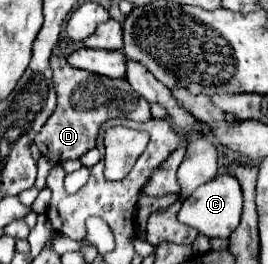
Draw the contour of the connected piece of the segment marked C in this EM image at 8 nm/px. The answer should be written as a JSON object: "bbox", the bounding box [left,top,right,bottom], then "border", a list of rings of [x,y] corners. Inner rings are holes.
{"bbox":[178,176,242,236],"border":[[[216,176],[214,180],[196,188],[182,204],[178,220],[196,228],[204,236],[230,236],[240,224],[242,214],[242,188],[234,176]]]}

